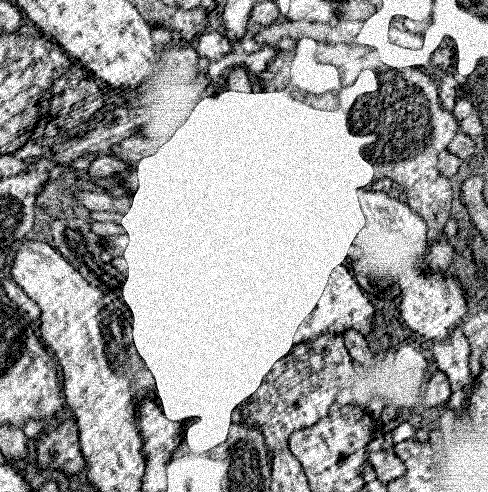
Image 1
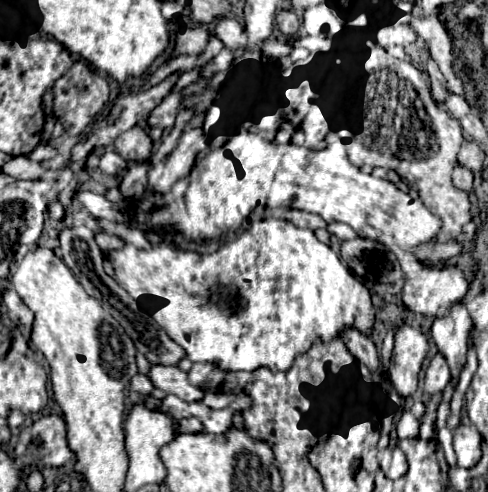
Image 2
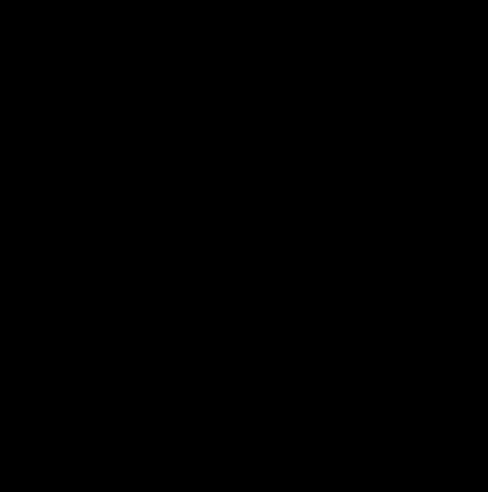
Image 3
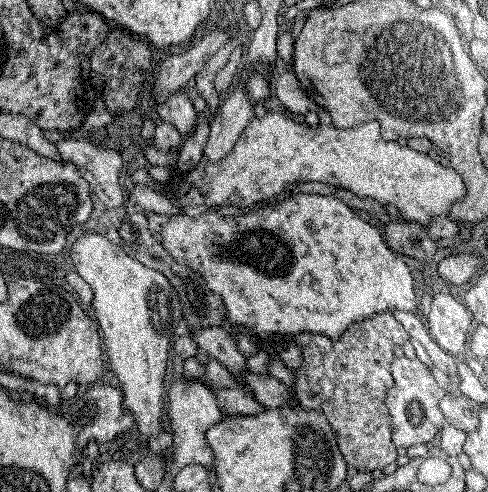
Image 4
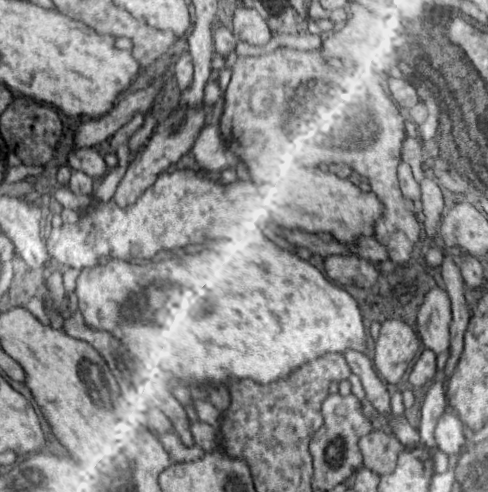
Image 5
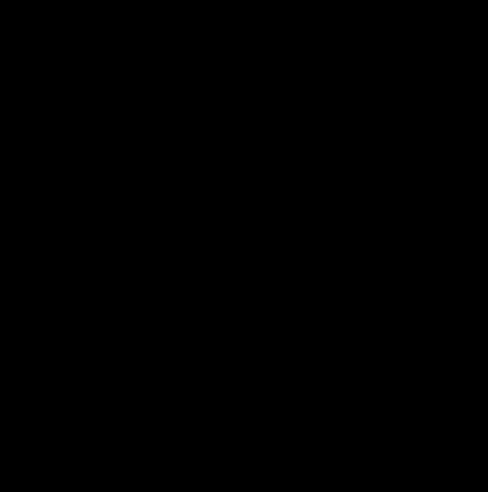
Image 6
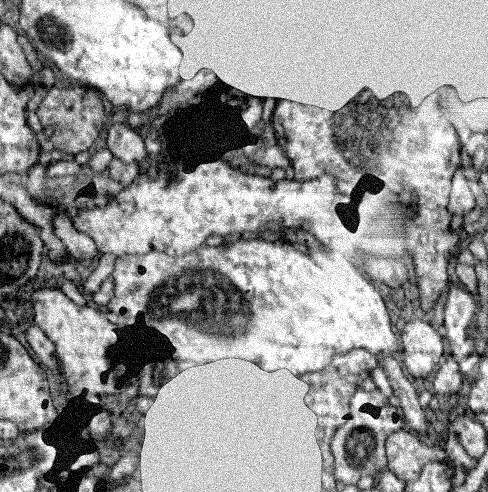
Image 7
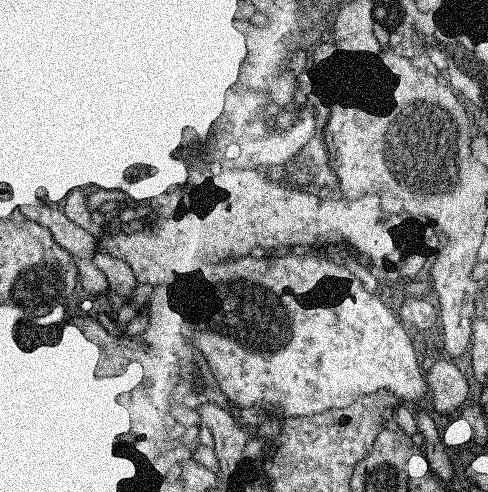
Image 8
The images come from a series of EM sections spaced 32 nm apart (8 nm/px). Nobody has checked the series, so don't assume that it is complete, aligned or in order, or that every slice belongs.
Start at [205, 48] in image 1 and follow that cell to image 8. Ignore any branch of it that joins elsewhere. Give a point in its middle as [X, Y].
[285, 89]

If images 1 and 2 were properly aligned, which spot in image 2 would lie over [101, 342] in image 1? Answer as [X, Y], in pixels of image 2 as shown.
[94, 349]

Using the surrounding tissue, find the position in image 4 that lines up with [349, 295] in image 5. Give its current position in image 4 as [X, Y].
[405, 264]

